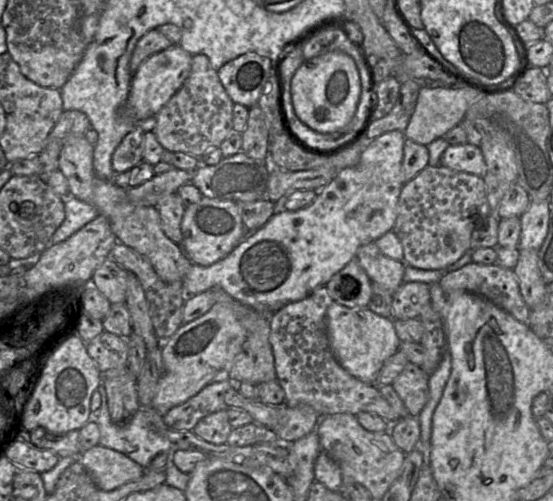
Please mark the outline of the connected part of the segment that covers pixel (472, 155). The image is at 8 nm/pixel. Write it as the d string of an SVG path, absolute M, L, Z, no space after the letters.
M469 143L449 145L441 156L440 165L481 178L487 170L481 149Z

